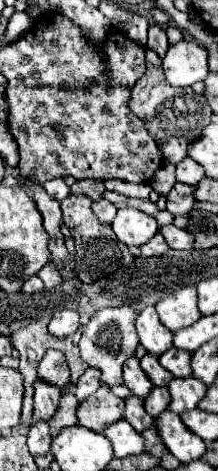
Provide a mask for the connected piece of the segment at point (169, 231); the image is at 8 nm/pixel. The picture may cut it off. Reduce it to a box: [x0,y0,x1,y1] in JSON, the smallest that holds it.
[158,224,194,250]

